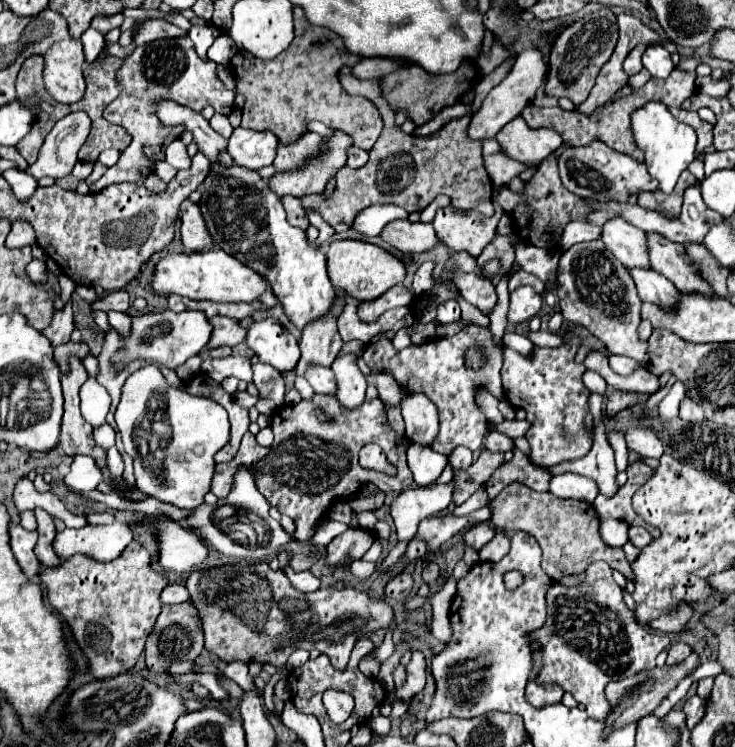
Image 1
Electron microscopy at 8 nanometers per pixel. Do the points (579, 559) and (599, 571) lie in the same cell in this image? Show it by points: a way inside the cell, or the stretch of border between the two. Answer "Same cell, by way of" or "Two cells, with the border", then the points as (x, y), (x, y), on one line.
Two cells, with the border (551, 579), (563, 579), (563, 583), (566, 586), (573, 586), (575, 584), (573, 575), (583, 572), (591, 563), (597, 561), (607, 562), (613, 569)

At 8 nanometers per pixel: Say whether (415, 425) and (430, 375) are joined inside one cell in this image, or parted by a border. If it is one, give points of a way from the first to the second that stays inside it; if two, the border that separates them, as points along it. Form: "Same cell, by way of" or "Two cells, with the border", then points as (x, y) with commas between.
Two cells, with the border (404, 398), (411, 396), (415, 393), (422, 393), (425, 394), (436, 405), (439, 414), (439, 432), (435, 443), (433, 443), (433, 447)

